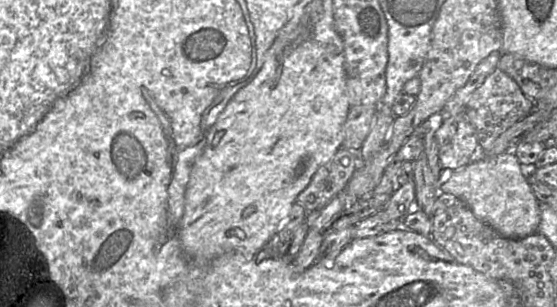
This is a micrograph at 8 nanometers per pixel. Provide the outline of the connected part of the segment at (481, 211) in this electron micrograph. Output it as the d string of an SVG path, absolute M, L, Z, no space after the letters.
M480 151L465 167L453 171L441 187L441 192L452 194L465 202L477 218L505 238L522 239L538 232L540 203L531 190L526 168L512 151L496 156L488 156Z

